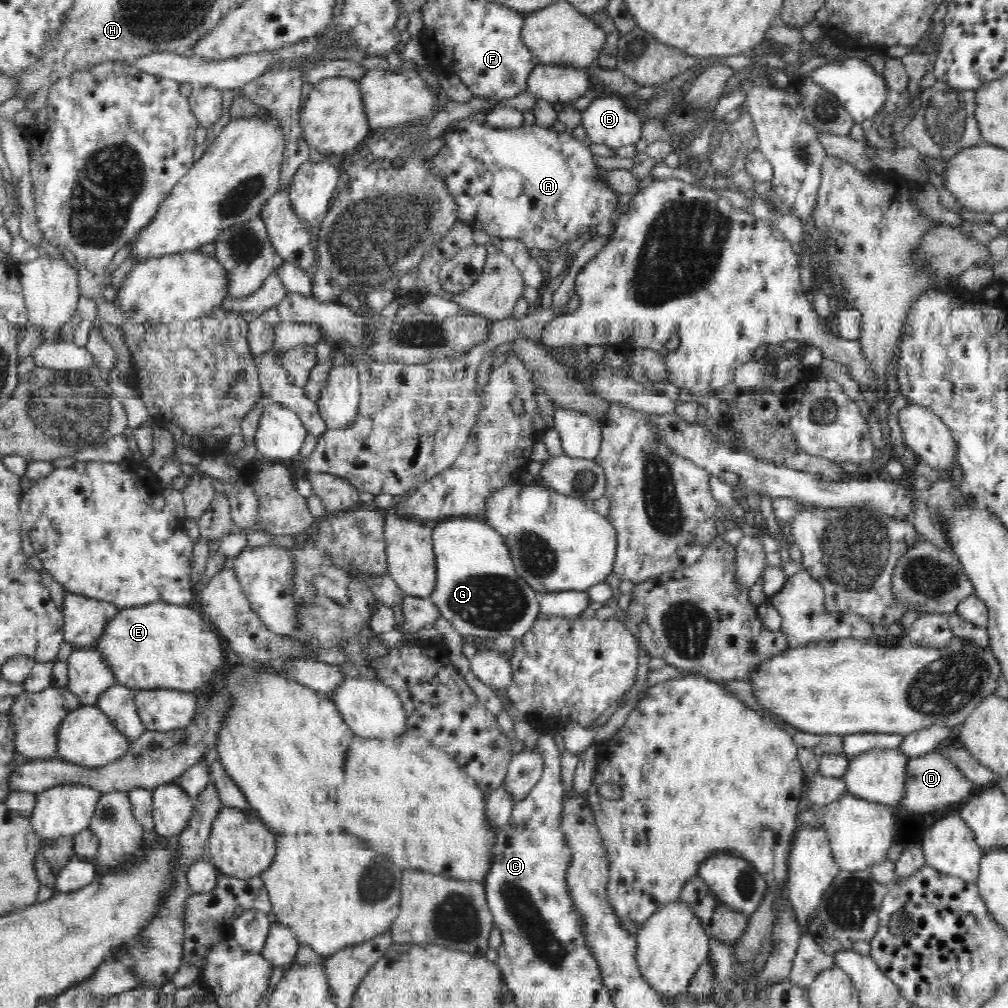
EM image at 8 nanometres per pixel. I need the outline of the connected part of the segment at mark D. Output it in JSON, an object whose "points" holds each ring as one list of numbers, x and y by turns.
{"points":[[934,751,934,754,926,753,918,757,909,757,905,775,905,796,900,804,896,804,897,809,903,813,926,813,947,804,961,805,972,798,972,792,977,788,977,785,957,768,950,757,939,751]]}

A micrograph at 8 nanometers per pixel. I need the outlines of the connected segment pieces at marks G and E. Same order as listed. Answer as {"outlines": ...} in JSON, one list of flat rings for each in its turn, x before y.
{"outlines":[[[482,517,452,518,433,524,433,551,437,564,437,584,428,597,438,607,442,618,451,622,460,635,496,638,499,634,518,638,532,628,539,616,541,593,536,592,517,574,505,538]],[[148,603,142,607,130,607,117,612,116,618,106,624,102,638,90,646,100,651,108,668,114,671,118,685,137,690,174,689,192,692,204,684,210,684,226,664,226,656,220,648,220,638,202,620,197,611,187,605]]]}

